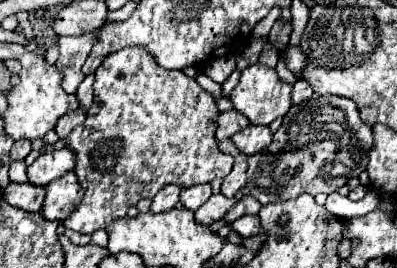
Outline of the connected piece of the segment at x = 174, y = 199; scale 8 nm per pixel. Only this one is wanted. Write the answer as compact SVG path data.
M164 186L152 200L152 206L150 206L150 212L154 214L160 214L160 212L166 212L166 210L172 210L176 204L178 204L178 196L180 196L180 186Z

